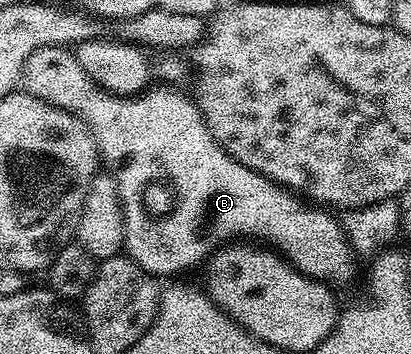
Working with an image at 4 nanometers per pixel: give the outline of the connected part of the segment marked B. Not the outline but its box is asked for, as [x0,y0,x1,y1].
[24,46,356,285]

